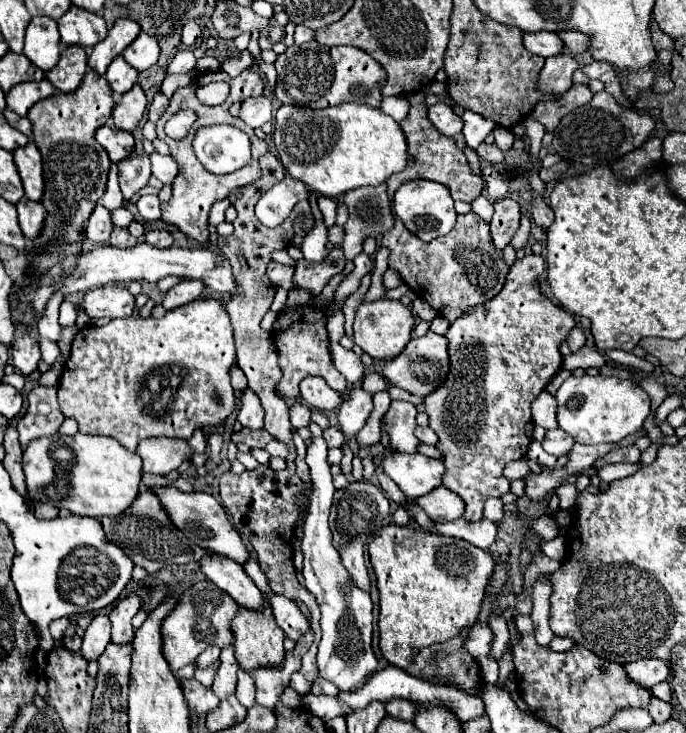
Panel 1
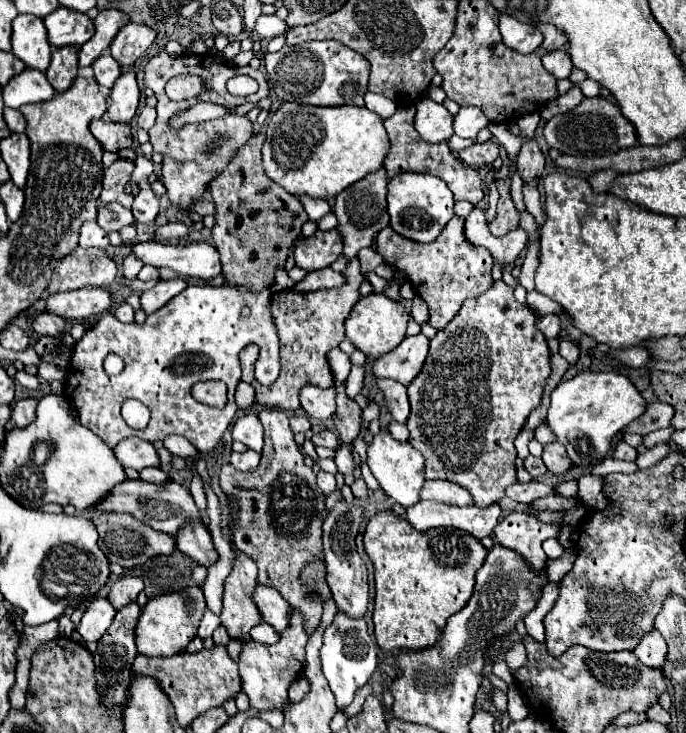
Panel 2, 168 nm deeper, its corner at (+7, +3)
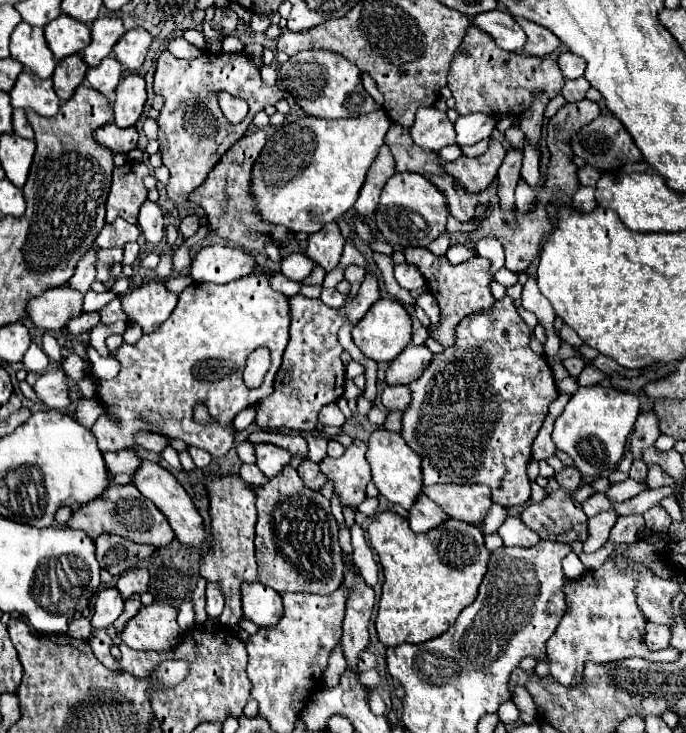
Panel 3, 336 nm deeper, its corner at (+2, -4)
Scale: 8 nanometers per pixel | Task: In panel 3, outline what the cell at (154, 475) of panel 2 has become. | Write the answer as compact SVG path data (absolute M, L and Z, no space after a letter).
M143 460L141 468L133 474L133 484L137 486L137 490L139 490L141 494L145 494L151 502L155 502L155 506L167 516L167 520L169 520L169 524L171 524L171 528L173 528L173 532L175 532L175 538L177 538L183 546L187 546L187 548L197 548L197 546L201 546L201 544L205 542L205 536L207 536L207 534L205 534L203 518L201 518L201 514L197 512L191 496L185 492L185 488L177 482L177 478L175 478L171 472L167 472L165 468L161 468L161 466L155 464L155 462Z

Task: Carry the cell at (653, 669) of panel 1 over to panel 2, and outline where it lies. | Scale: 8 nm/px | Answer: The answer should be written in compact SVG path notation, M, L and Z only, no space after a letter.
M652 629L650 633L646 633L646 635L640 639L638 647L634 649L636 657L638 657L640 663L644 663L646 667L662 667L664 661L666 661L666 651L668 651L666 641L664 641L664 637L660 635L660 631L656 631L656 629Z

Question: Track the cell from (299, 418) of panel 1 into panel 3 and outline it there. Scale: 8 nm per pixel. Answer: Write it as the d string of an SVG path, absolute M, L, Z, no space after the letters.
M311 434L305 438L309 444L309 460L313 462L321 462L327 456L327 438Z

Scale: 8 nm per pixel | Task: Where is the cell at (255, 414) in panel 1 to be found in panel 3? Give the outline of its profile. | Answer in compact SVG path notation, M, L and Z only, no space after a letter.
M255 444L255 456L257 466L265 476L279 474L279 470L283 470L291 460L291 454L275 444Z

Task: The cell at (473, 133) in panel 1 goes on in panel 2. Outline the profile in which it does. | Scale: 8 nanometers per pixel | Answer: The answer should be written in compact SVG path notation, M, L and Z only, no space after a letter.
M460 107L460 111L454 117L454 133L458 137L474 139L480 129L488 125L486 115L478 107Z

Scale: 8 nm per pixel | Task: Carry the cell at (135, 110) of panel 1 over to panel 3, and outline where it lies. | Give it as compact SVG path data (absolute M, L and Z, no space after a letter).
M127 76L119 82L115 94L117 94L115 104L113 104L115 124L119 128L135 126L135 122L139 120L143 112L145 100L147 100L145 80L141 76Z

